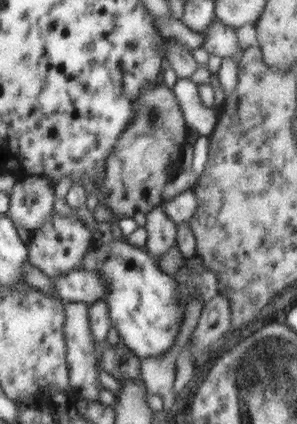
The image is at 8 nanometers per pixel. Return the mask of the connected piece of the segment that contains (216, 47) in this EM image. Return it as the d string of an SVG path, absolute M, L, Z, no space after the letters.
M213 18L209 26L202 31L203 47L207 53L217 55L220 58L233 58L237 53L237 39L235 39L235 31L231 26L226 26L219 20Z

